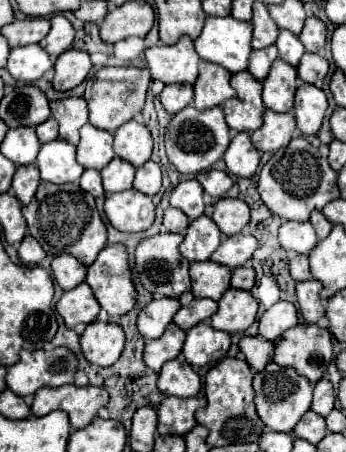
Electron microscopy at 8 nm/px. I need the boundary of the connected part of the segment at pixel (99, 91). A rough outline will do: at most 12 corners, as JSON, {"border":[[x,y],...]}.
{"border":[[102,67],[86,81],[90,123],[114,133],[142,111],[150,73]]}

